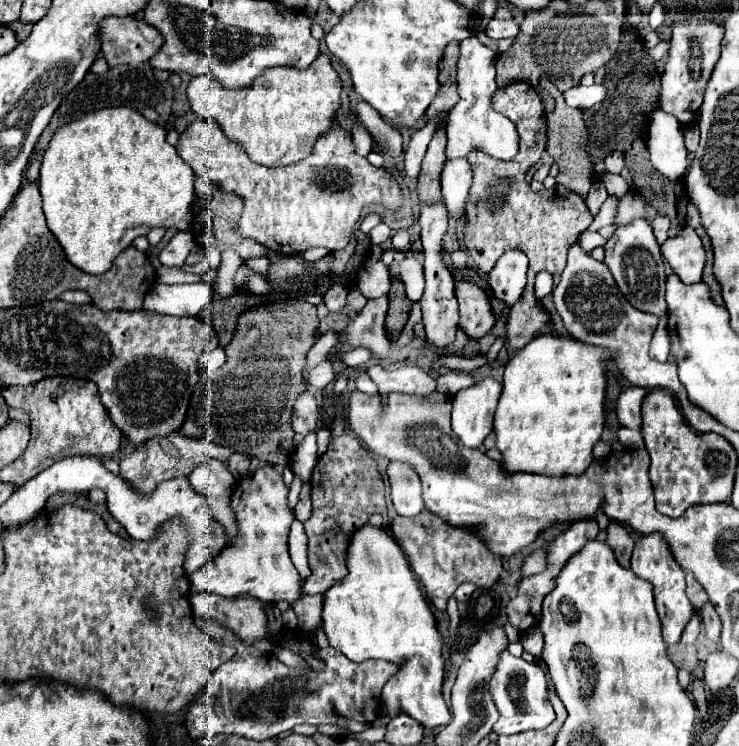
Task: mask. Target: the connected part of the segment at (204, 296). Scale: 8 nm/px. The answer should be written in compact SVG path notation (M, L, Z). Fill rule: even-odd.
M205 281L189 285L163 285L157 283L145 295L145 309L161 315L195 317L214 299L212 286Z

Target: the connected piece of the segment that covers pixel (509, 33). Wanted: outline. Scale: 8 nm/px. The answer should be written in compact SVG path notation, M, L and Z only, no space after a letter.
M491 19L487 29L485 29L487 37L491 39L507 39L507 37L517 37L519 33L519 23L515 19L503 21L503 19Z

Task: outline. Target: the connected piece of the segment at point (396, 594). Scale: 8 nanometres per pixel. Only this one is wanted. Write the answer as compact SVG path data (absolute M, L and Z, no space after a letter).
M365 523L351 535L345 561L347 561L349 573L335 587L327 589L325 601L323 601L323 631L329 639L329 645L341 651L347 659L357 661L357 663L365 659L385 659L385 661L395 661L395 663L411 661L411 671L395 673L383 687L381 701L386 713L393 718L401 711L417 719L427 729L447 725L451 719L451 713L441 693L441 685L443 685L441 645L443 641L435 625L435 617L425 603L421 585L415 573L411 571L403 549L387 531L383 531L381 527L373 527L371 523Z

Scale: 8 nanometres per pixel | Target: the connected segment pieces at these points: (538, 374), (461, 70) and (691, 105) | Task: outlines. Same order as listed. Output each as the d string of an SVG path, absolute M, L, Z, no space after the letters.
M539 335L527 343L505 365L503 393L495 411L495 447L501 451L501 467L513 473L537 473L549 477L583 475L593 461L593 443L603 433L603 399L605 399L605 365L613 359L611 351L587 347L587 343Z
M477 37L463 39L459 43L459 61L457 61L457 89L459 89L459 103L449 113L447 123L447 157L461 157L467 155L471 149L481 149L497 159L511 159L517 153L519 139L513 123L493 111L489 103L489 95L497 89L495 83L495 51L487 49Z
M701 17L683 19L673 25L671 49L669 49L669 57L665 63L665 73L661 77L659 107L665 113L675 115L681 125L691 125L697 117L697 111L703 103L705 85L711 77L715 63L719 61L721 39L723 39L723 27L707 19L701 19Z

